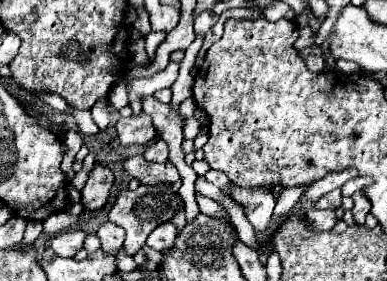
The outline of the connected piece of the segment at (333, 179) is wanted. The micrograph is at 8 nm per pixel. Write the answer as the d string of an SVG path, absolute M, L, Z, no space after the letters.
M352 169L336 171L336 173L328 173L328 175L324 175L322 179L310 183L310 185L304 189L304 197L306 197L308 201L316 201L318 197L330 193L332 189L342 187L346 181L350 181L350 179L354 179L354 177L356 177L356 171L352 171Z

